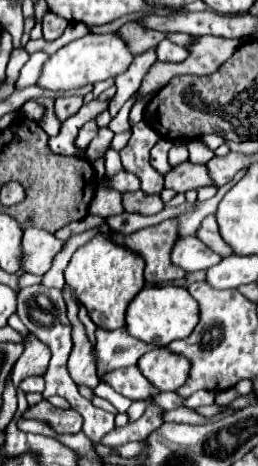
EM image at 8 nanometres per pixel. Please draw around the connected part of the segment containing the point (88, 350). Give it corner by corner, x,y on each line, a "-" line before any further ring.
64,286
62,292
64,292
64,300
68,304
68,314
70,314
70,320
72,320
72,340
74,340
74,350
72,350
68,360
70,378
76,384
84,384
88,388
96,388
98,382
100,382
98,374
96,374
96,360
92,356
92,346
88,342
86,330
84,330
82,322
76,316
78,306
76,306
72,290
68,286

